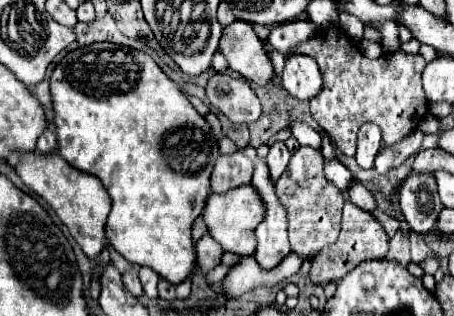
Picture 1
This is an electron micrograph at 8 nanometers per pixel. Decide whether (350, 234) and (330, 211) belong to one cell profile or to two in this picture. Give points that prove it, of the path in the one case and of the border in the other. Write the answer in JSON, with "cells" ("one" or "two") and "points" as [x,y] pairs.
{"cells":"two","points":[[311,259],[316,254],[318,254],[318,252],[320,252],[322,248],[330,247],[338,239],[341,230],[343,203],[345,203],[345,201]]}

